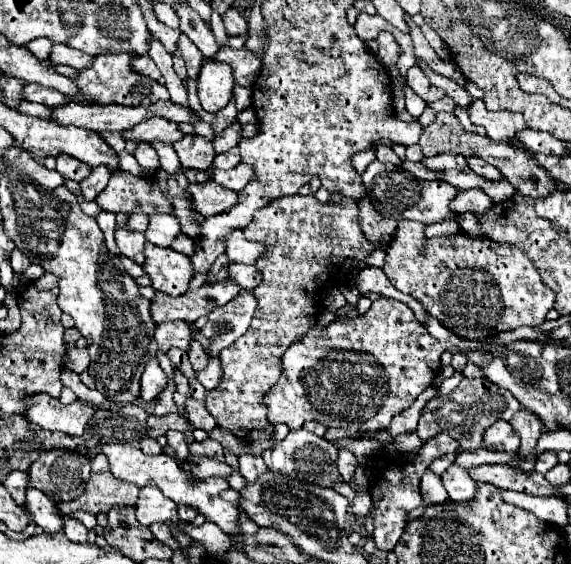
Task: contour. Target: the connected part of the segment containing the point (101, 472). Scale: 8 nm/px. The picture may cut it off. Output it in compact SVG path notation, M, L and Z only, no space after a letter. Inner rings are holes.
M98 454L92 458L92 476L86 484L86 492L66 504L60 504L62 516L68 516L74 510L84 510L90 514L108 512L118 502L136 502L140 494L140 488L136 484L118 480L108 466L108 460L104 454Z

